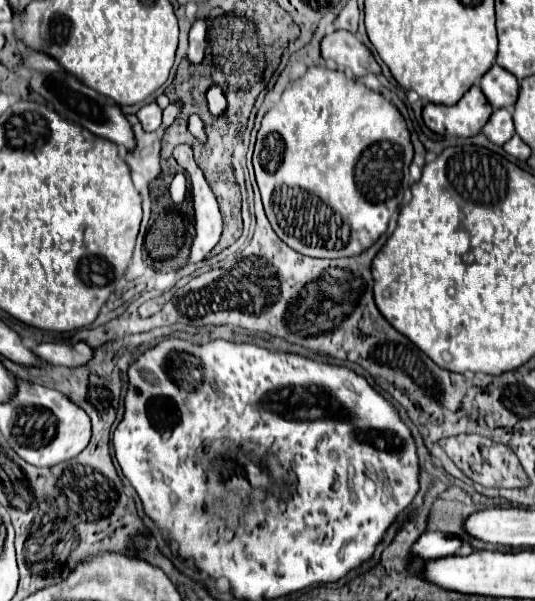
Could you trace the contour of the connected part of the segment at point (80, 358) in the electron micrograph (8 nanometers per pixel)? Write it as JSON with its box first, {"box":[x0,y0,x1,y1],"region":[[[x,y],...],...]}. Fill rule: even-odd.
{"box":[33,342,93,368],"region":[[[45,342],[39,344],[33,350],[41,360],[53,364],[53,366],[67,366],[67,368],[77,368],[81,364],[87,364],[93,358],[93,348],[85,342],[77,344],[55,344],[55,342]]]}

